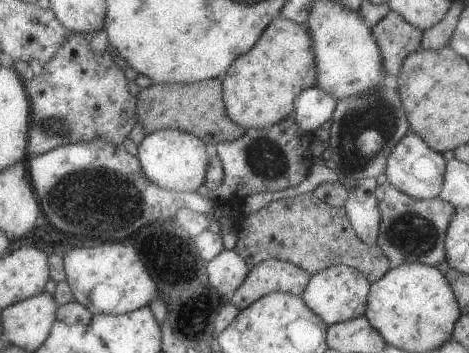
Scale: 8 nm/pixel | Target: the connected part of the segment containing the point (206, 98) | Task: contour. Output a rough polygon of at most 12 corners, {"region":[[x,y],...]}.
{"region":[[220,77],[152,83],[136,97],[146,133],[176,129],[216,146],[247,131]]}

